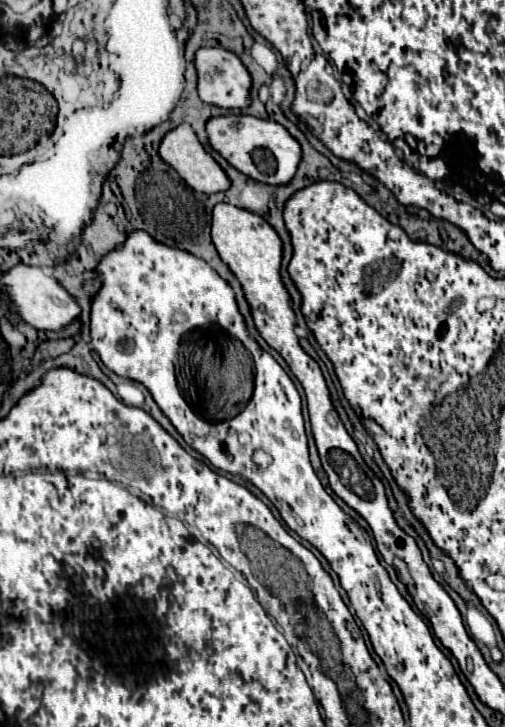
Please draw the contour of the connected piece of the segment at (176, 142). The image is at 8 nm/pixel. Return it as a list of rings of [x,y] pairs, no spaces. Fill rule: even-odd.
[[[179,125],[177,129],[169,131],[163,141],[161,141],[161,149],[159,155],[163,157],[163,161],[167,161],[181,177],[187,185],[191,185],[195,191],[201,193],[219,193],[219,191],[227,191],[231,187],[231,181],[227,177],[227,173],[221,169],[221,165],[205,151],[205,147],[201,145],[201,141],[197,139],[195,131],[191,129],[191,125]]]

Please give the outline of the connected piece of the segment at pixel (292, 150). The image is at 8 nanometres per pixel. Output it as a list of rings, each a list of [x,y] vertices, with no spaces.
[[[251,115],[215,117],[207,123],[207,133],[213,149],[217,149],[235,169],[267,185],[287,185],[303,159],[299,141],[283,125],[271,119],[257,119]]]

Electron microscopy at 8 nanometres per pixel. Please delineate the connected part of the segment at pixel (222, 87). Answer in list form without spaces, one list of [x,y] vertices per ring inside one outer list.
[[[199,49],[199,53],[195,55],[195,67],[197,67],[197,75],[199,75],[199,97],[213,107],[219,109],[245,109],[251,105],[251,75],[245,69],[245,65],[241,63],[241,59],[227,51],[227,49]]]

